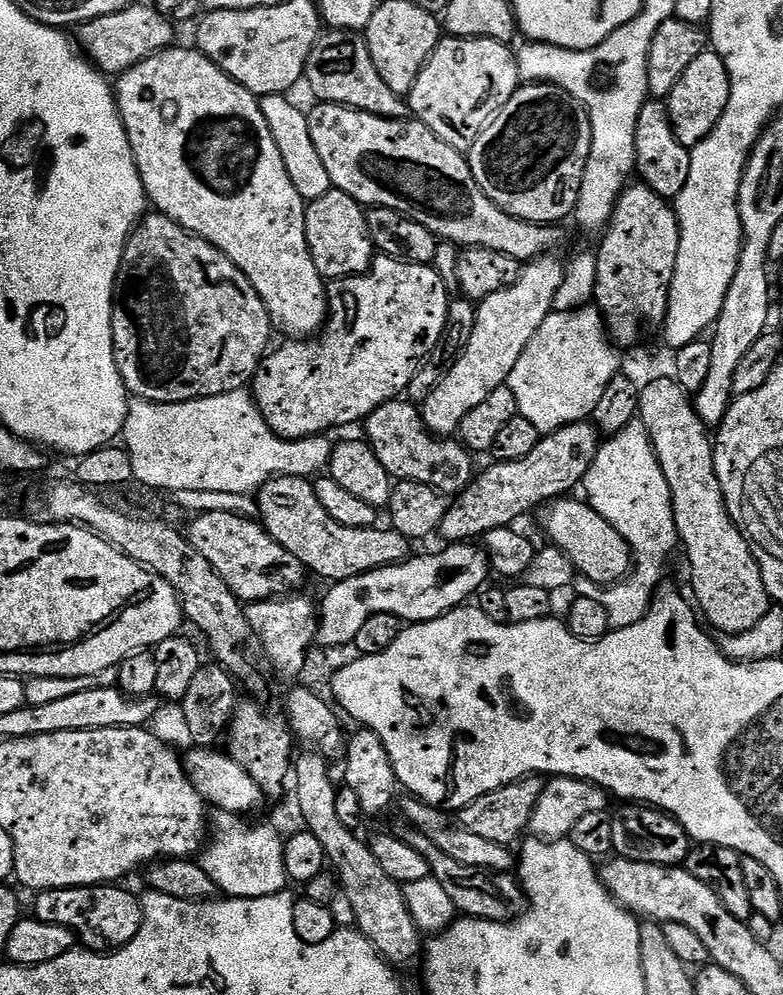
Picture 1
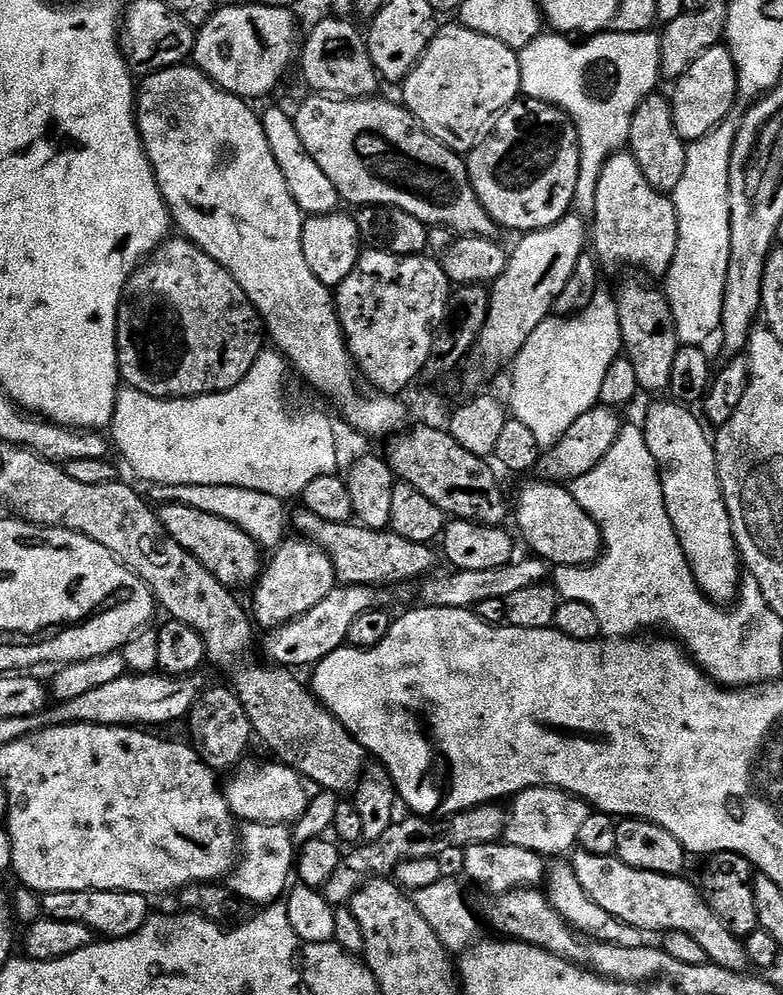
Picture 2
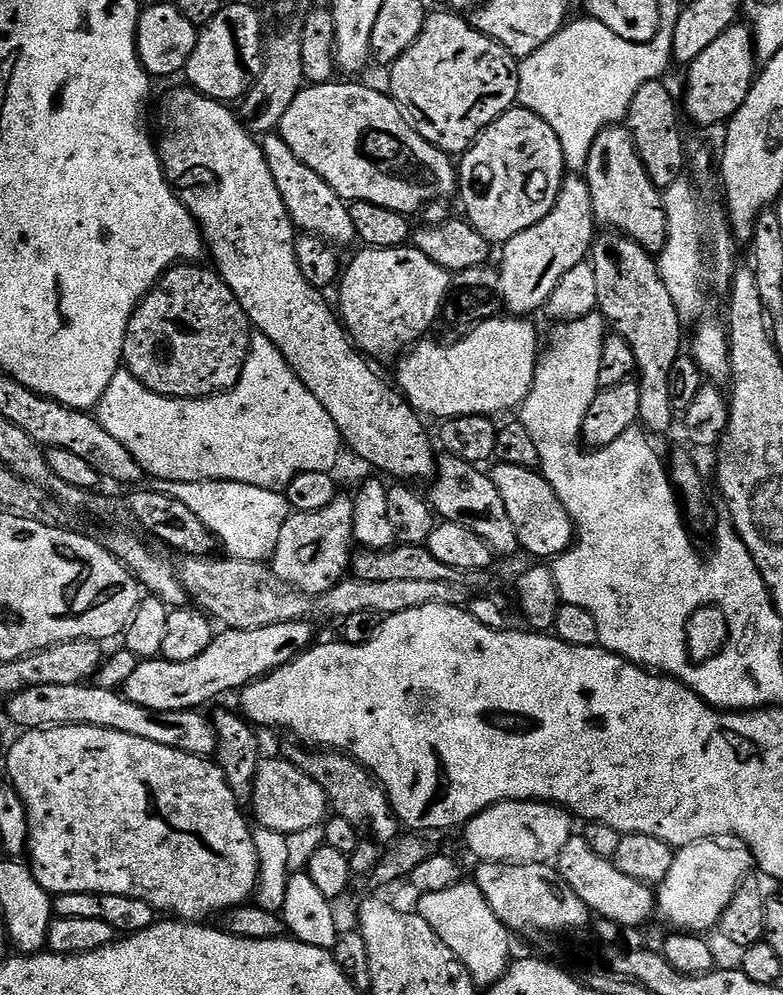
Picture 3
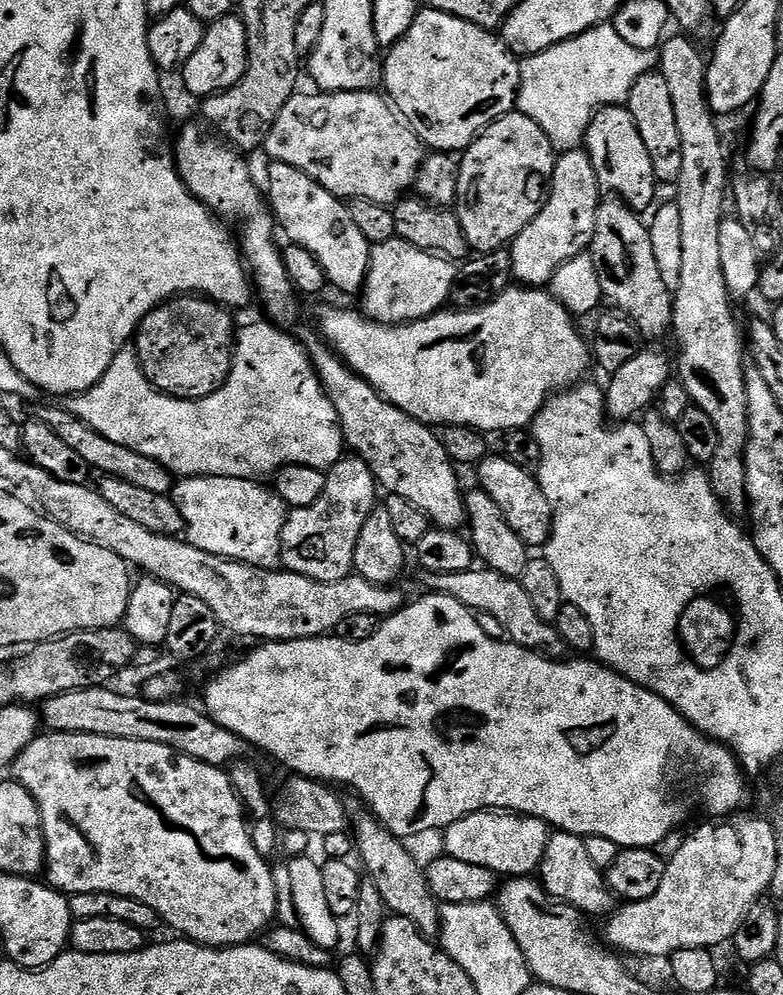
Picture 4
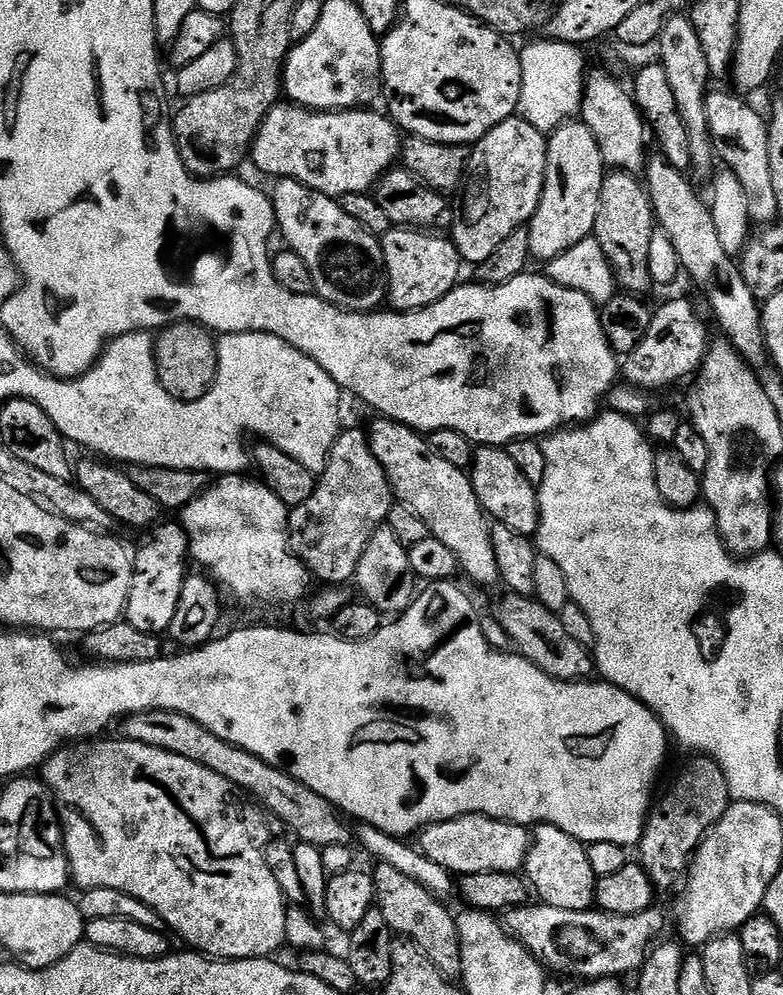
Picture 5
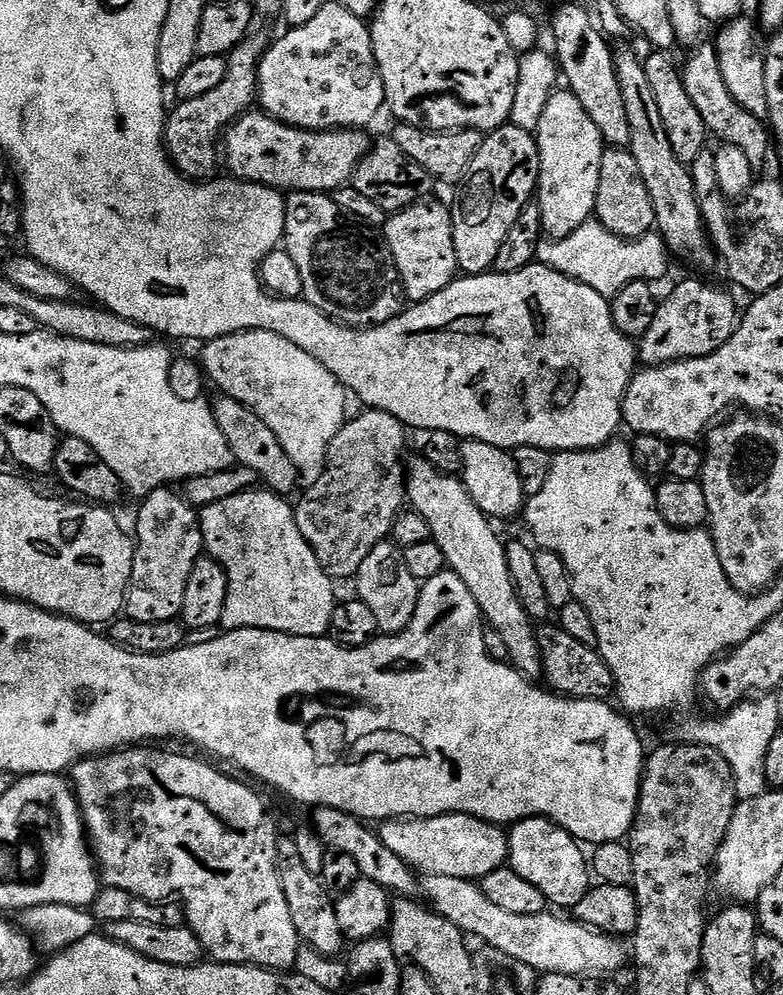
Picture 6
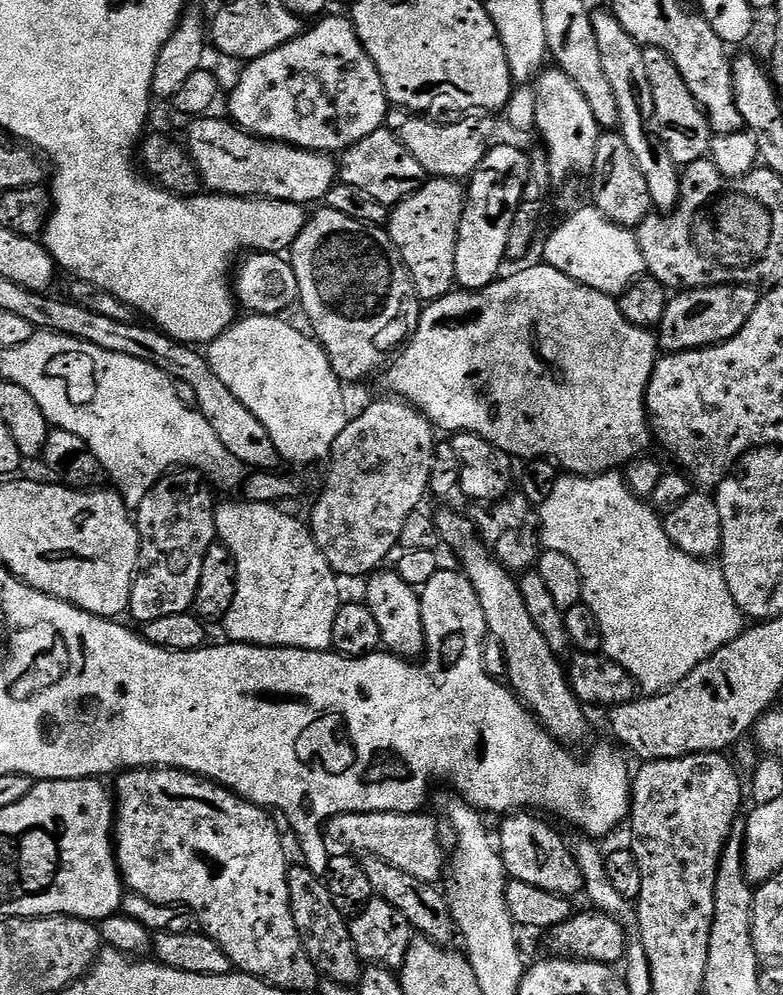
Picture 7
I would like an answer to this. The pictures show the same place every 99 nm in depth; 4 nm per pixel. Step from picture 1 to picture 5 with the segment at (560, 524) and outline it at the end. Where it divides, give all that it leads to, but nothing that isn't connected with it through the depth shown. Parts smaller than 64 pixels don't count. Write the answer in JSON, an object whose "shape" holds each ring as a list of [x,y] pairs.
{"shape":[[[500,446],[477,447],[470,475],[474,494],[478,494],[478,502],[495,523],[514,530],[520,536],[535,537],[540,525],[538,488],[528,481],[518,466],[514,466],[514,458],[510,458],[507,450]]]}

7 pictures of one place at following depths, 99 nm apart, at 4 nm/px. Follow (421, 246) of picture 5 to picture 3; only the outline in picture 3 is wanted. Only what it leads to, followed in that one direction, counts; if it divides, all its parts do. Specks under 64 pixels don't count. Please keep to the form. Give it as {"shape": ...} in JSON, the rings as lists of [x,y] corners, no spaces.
{"shape":[[[364,246],[359,250],[361,252],[349,264],[347,261],[338,281],[339,319],[353,345],[365,357],[373,361],[388,360],[396,355],[399,357],[421,343],[431,333],[428,331],[432,323],[441,319],[450,273],[442,270],[442,266],[430,262],[430,258],[426,258],[426,254],[414,246]]]}

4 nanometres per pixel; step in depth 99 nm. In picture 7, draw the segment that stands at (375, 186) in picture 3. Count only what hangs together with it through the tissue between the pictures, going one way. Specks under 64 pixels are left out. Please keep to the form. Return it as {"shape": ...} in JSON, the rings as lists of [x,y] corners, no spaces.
{"shape":[[[208,114],[193,119],[188,128],[186,151],[200,175],[201,185],[209,193],[255,196],[261,200],[285,200],[291,204],[312,206],[323,201],[337,183],[338,164],[331,155],[261,140],[259,136],[243,132],[231,119],[223,119]]]}

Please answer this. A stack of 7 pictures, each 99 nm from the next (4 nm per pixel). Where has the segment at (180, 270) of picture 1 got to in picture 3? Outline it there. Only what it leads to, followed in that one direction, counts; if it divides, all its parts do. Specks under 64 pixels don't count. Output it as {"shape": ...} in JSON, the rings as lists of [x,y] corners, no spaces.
{"shape":[[[180,262],[169,268],[160,277],[159,282],[144,295],[140,305],[134,310],[124,339],[124,359],[122,364],[127,372],[134,374],[134,378],[138,378],[138,382],[142,382],[142,386],[146,386],[150,391],[156,392],[160,396],[170,396],[174,400],[202,400],[206,396],[215,396],[219,393],[230,391],[238,382],[238,378],[246,366],[248,350],[252,347],[252,337],[254,335],[254,329],[248,320],[246,310],[242,310],[238,298],[234,298],[230,286],[226,286],[226,282],[220,277],[220,273],[211,267],[208,267],[209,269],[196,267],[200,266],[192,262]]]}

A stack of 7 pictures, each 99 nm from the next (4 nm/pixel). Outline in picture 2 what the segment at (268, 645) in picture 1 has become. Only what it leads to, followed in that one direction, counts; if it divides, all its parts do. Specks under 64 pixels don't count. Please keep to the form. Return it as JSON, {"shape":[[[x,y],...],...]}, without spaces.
{"shape":[[[303,538],[285,539],[279,548],[271,553],[272,561],[258,577],[255,585],[256,593],[252,596],[250,616],[264,630],[271,630],[280,624],[288,624],[296,620],[306,610],[314,610],[326,594],[330,594],[338,586],[336,571],[328,554],[310,540]]]}

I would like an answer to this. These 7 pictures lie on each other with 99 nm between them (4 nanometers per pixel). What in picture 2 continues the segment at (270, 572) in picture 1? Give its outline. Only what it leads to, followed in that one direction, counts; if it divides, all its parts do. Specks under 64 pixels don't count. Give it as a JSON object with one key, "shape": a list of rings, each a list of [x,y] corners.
{"shape":[[[181,504],[163,505],[158,517],[164,533],[174,538],[174,542],[178,542],[182,550],[198,558],[198,562],[202,562],[202,566],[206,566],[206,570],[210,570],[210,574],[214,574],[214,578],[218,578],[218,582],[222,582],[225,588],[237,590],[243,584],[252,586],[257,583],[262,571],[262,552],[247,534],[238,530],[238,526],[226,522],[224,518],[214,518],[214,514],[206,514],[206,510],[194,510]]]}

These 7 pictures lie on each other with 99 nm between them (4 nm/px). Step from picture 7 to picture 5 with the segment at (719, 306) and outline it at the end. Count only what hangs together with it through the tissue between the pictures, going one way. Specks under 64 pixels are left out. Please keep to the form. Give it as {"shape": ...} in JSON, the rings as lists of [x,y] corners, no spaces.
{"shape":[[[668,300],[660,309],[657,307],[653,311],[646,338],[642,338],[642,342],[638,342],[638,346],[634,346],[634,350],[623,357],[623,379],[633,388],[645,390],[668,388],[679,380],[687,381],[699,372],[709,347],[708,328],[699,310],[688,300]]]}

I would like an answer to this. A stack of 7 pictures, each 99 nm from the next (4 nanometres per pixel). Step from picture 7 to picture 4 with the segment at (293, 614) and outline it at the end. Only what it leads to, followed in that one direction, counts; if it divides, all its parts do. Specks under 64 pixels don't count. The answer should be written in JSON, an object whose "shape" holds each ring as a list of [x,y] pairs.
{"shape":[[[186,476],[177,479],[170,495],[184,519],[183,535],[188,543],[198,546],[198,550],[206,550],[206,554],[227,560],[237,560],[259,568],[276,568],[280,564],[280,539],[289,509],[271,487],[263,488],[262,485],[255,480],[225,476]]]}

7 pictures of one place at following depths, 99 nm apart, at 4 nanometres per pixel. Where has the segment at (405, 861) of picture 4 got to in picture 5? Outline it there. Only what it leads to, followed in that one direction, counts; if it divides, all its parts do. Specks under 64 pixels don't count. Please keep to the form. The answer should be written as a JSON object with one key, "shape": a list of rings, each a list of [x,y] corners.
{"shape":[[[377,863],[372,872],[372,881],[376,887],[375,907],[382,910],[382,918],[390,922],[393,933],[397,937],[411,940],[424,951],[426,958],[434,962],[434,966],[445,978],[456,978],[461,975],[462,952],[458,938],[458,926],[454,912],[448,909],[445,901],[437,899],[426,890],[426,886],[418,886],[414,878],[406,878],[406,874],[394,870],[394,866]]]}

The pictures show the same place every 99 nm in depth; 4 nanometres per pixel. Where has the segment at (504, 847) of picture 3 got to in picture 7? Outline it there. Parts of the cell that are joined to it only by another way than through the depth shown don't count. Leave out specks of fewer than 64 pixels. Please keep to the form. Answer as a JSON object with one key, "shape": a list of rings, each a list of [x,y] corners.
{"shape":[[[365,810],[363,812],[343,812],[340,816],[333,816],[327,821],[322,835],[329,849],[335,855],[346,856],[352,853],[361,854],[368,858],[379,858],[390,862],[390,866],[398,866],[406,874],[418,878],[430,885],[437,883],[436,879],[446,872],[446,856],[444,860],[444,848],[440,845],[440,828],[425,814],[413,814],[411,812],[378,812]]]}

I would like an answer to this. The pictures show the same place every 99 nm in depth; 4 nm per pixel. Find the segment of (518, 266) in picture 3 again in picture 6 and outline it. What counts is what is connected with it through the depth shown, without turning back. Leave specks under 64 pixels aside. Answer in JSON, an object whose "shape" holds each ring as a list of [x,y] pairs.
{"shape":[[[567,90],[552,93],[538,118],[534,135],[540,155],[540,177],[536,183],[535,199],[540,206],[543,235],[564,240],[574,234],[578,226],[593,219],[606,145],[590,114],[582,110],[582,102],[578,102],[574,93]]]}

